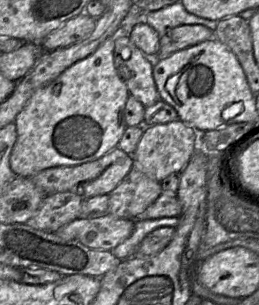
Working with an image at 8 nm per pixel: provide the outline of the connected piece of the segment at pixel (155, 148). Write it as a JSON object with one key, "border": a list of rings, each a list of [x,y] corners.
{"border":[[[181,120],[143,126],[144,132],[132,154],[134,166],[147,177],[161,182],[171,174],[179,174],[200,146],[200,134]]]}

